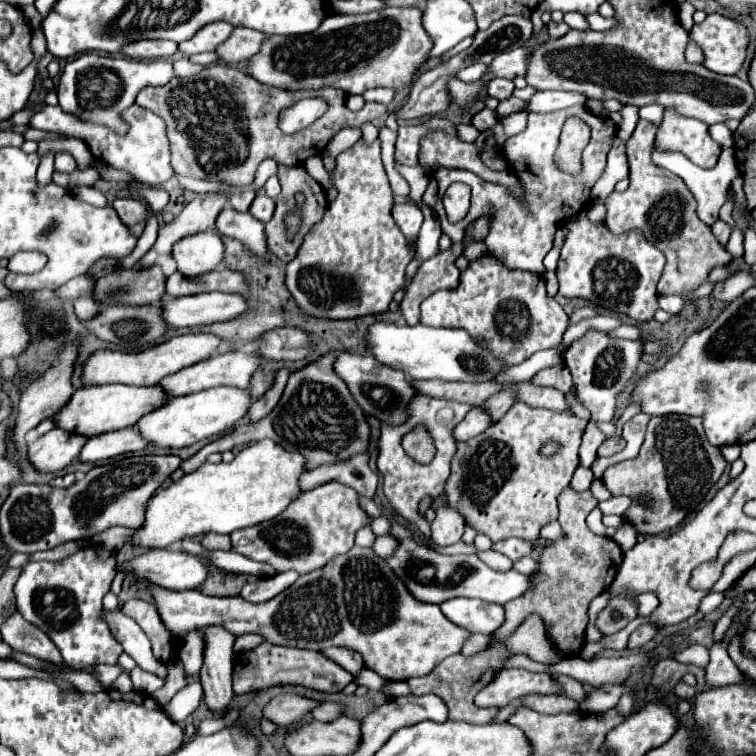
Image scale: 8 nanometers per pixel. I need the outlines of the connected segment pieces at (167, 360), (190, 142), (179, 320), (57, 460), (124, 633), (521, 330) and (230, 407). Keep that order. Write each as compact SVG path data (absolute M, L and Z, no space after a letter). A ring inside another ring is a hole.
M184 334L170 338L154 348L148 348L138 354L98 350L94 352L84 366L84 384L134 384L134 386L154 386L162 378L180 372L182 368L194 366L202 360L208 360L220 346L222 338L216 334Z
M224 62L208 66L192 78L174 78L166 86L146 86L138 92L136 104L156 112L168 124L172 166L178 176L220 180L230 186L250 186L258 164L266 158L274 158L282 164L300 164L322 152L340 128L360 128L364 122L372 122L382 114L378 110L348 110L346 94L336 88L324 88L320 92L288 92L260 84L246 72ZM312 96L326 98L328 112L308 128L296 134L284 134L278 128L280 112L296 104L296 100Z
M204 292L182 298L166 296L162 308L164 320L172 328L186 328L234 320L248 310L248 300L242 294Z
M52 428L48 434L28 446L28 456L36 470L58 472L78 458L86 442L88 436L74 434L62 428Z
M116 608L112 612L102 610L102 618L110 626L114 638L122 644L124 652L130 654L140 668L144 668L148 672L154 672L160 678L166 676L166 664L160 662L160 660L156 660L152 656L150 640L146 638L146 634L142 632L142 628L132 618L128 618L126 614L122 614L120 608Z
M492 254L470 262L470 266L460 276L458 288L440 290L440 292L428 296L422 302L420 322L424 326L434 326L434 328L440 328L440 326L466 328L478 344L484 344L486 348L494 344L496 356L504 356L504 360L508 360L508 364L520 364L538 350L548 350L548 348L560 346L562 334L568 328L568 316L562 310L562 306L552 296L546 294L546 282L542 276L532 274L532 272L522 272L522 270L508 270Z
M216 386L216 388L196 392L196 394L170 398L162 408L158 408L158 410L150 412L148 416L144 416L136 424L136 428L154 446L184 448L184 446L192 446L194 442L200 442L204 438L226 432L242 416L248 414L250 404L252 404L252 396L250 396L248 388L242 390L242 388L234 388L234 386Z

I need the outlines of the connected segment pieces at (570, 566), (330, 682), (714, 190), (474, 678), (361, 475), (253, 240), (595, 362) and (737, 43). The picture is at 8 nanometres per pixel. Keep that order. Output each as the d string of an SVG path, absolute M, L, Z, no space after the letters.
M568 486L560 492L558 522L566 536L544 548L540 556L540 568L536 574L532 574L532 578L536 578L536 586L504 606L506 622L498 632L494 632L494 640L504 640L504 636L510 636L510 632L516 630L526 616L536 612L542 616L544 624L552 628L552 642L564 656L574 656L582 650L584 630L588 624L588 606L592 598L610 588L618 572L618 562L622 560L622 550L614 540L596 536L586 526L586 516L596 508L596 504L598 500L590 490L578 492Z
M262 642L250 652L238 652L234 662L234 692L246 694L262 688L270 688L276 684L300 684L308 688L316 688L322 692L340 692L352 682L352 674L338 666L334 660L326 658L322 652L300 650L288 646L276 646L270 642Z
M728 148L720 154L720 160L714 168L700 168L696 164L692 164L686 156L680 156L678 152L656 152L654 150L654 158L652 158L660 168L664 170L670 170L672 174L680 174L684 176L684 182L688 184L688 188L692 190L692 194L696 196L698 200L698 216L704 224L712 226L716 220L718 220L718 214L720 214L720 208L726 204L728 200L728 188L730 188L730 182L740 176L740 170L738 170L738 162L736 162L736 156L734 156L734 150Z
M492 642L492 648L488 648L488 652L480 652L476 656L450 656L448 660L444 660L442 664L438 664L438 668L434 668L428 676L416 678L416 680L408 680L412 694L422 696L422 694L436 694L440 698L446 700L448 710L450 710L450 720L464 720L464 722L472 722L472 724L486 724L492 722L494 716L499 712L499 708L478 708L474 706L474 696L486 686L490 684L496 674L502 670L502 662L508 658L508 652L504 652L504 648L500 648L500 644Z
M370 448L348 460L342 460L336 464L322 464L322 466L306 472L300 478L300 486L304 490L312 490L318 484L336 480L336 482L342 482L342 484L354 488L362 496L374 496L376 488L378 488L378 474L368 466L368 462L370 462Z
M226 206L218 214L216 226L222 236L236 238L236 240L244 242L246 248L250 248L252 252L256 252L260 256L268 256L264 224L260 220L256 220L254 216L250 216L248 212L236 212L234 208Z
M588 330L582 338L574 340L566 348L564 364L572 374L574 392L582 400L584 408L588 408L592 412L592 420L588 422L586 432L582 436L580 466L590 468L592 462L596 460L596 450L606 440L604 434L598 430L598 422L610 422L614 418L618 398L628 388L628 384L634 382L642 354L644 354L644 342L642 340L632 342L632 340L612 338L608 332L600 332L600 330Z
M708 14L702 24L694 24L690 40L704 50L704 66L708 70L716 74L738 74L746 60L750 30L740 20Z

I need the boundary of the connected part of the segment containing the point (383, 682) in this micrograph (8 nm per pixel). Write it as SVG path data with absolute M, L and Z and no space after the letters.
M368 668L362 670L360 674L356 674L356 680L358 680L360 686L368 686L370 690L384 690L388 686L388 680L386 678L378 676L376 672L372 672Z

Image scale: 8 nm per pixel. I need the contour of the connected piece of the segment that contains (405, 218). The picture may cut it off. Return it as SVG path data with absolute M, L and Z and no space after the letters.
M406 202L406 204L394 204L392 206L392 216L398 224L398 228L410 238L414 240L420 232L422 226L422 212L414 202Z

